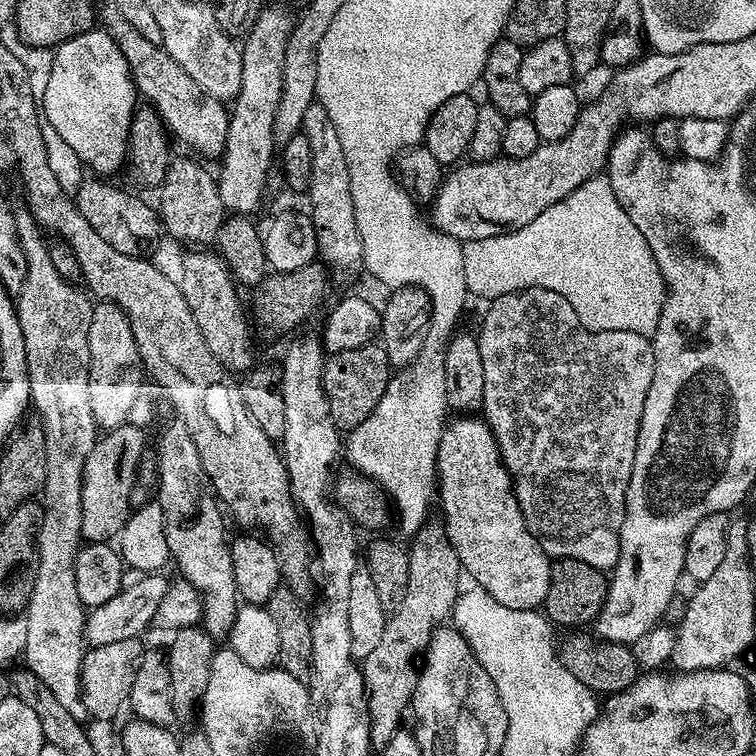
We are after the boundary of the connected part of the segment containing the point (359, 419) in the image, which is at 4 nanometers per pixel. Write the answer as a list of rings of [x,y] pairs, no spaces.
[[[379,343],[331,353],[324,361],[324,394],[337,429],[351,430],[366,422],[374,414],[389,379],[388,353]]]

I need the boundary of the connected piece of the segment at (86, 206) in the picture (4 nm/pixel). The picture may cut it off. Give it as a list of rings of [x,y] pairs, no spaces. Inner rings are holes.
[[[85,178],[78,186],[74,199],[82,218],[86,218],[86,222],[90,222],[90,226],[94,226],[97,234],[107,244],[114,246],[114,250],[131,256],[147,257],[148,251],[159,242],[160,236],[162,237],[162,225],[157,209],[120,188],[114,188],[104,180],[107,179]]]

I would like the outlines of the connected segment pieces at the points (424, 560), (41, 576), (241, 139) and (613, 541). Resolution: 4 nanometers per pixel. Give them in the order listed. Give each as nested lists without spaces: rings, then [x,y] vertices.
[[[424,523],[411,537],[412,548],[407,549],[410,582],[406,582],[406,595],[398,607],[391,609],[378,646],[374,646],[362,662],[364,691],[368,693],[370,742],[376,750],[384,748],[386,742],[401,731],[400,719],[409,711],[416,689],[418,661],[436,629],[451,617],[456,598],[462,591],[458,554],[444,533],[443,523],[432,523]]]
[[[20,206],[16,208],[16,221],[18,222],[18,240],[22,242],[22,254],[26,254],[26,282],[22,282],[22,286],[20,287],[18,295],[15,297],[14,303],[16,305],[16,317],[22,326],[22,338],[26,346],[28,381],[30,382],[30,394],[32,395],[30,404],[33,409],[37,408],[37,410],[40,411],[40,413],[38,413],[38,419],[40,423],[44,425],[44,437],[46,438],[46,482],[42,489],[42,503],[45,513],[37,538],[40,561],[38,562],[38,572],[36,579],[34,579],[33,590],[28,598],[26,611],[23,613],[24,621],[26,622],[26,646],[24,647],[22,658],[23,661],[24,659],[26,660],[24,664],[28,671],[40,678],[48,689],[51,690],[54,698],[57,698],[58,702],[61,703],[74,718],[78,718],[82,722],[89,717],[88,710],[81,698],[81,662],[84,660],[86,651],[84,642],[86,609],[83,602],[78,598],[78,586],[74,582],[74,562],[76,561],[76,552],[82,547],[80,531],[82,530],[82,478],[84,477],[84,467],[86,466],[86,458],[90,454],[90,450],[94,450],[98,439],[98,425],[94,414],[90,410],[90,318],[92,317],[94,304],[87,291],[81,290],[81,292],[79,292],[78,289],[80,288],[77,287],[75,283],[68,283],[65,278],[62,278],[61,274],[58,274],[52,259],[50,259],[49,241],[41,229],[40,223],[31,216],[27,207]]]
[[[265,6],[242,40],[240,89],[230,104],[228,134],[222,157],[224,165],[218,171],[220,197],[225,209],[232,214],[252,214],[259,206],[268,170],[274,166],[274,153],[278,148],[274,138],[274,114],[278,114],[278,98],[282,98],[282,64],[286,62],[286,42],[292,33],[293,23],[293,13]]]
[[[545,288],[522,289],[518,290],[516,293],[502,294],[501,297],[491,301],[487,307],[489,307],[488,313],[485,314],[484,321],[480,324],[480,332],[478,331],[480,349],[482,350],[482,371],[484,371],[486,377],[482,416],[488,425],[488,429],[494,434],[502,462],[506,466],[506,470],[512,476],[512,489],[516,491],[518,506],[522,510],[522,518],[526,522],[528,532],[534,534],[534,538],[540,543],[542,550],[550,558],[578,558],[578,562],[586,562],[590,566],[594,566],[601,570],[611,570],[615,568],[618,562],[618,554],[620,553],[620,531],[622,530],[624,511],[626,510],[626,490],[630,486],[630,470],[634,470],[634,450],[638,446],[638,430],[642,422],[642,406],[646,406],[646,394],[650,394],[650,382],[654,378],[654,350],[652,349],[651,339],[642,334],[634,334],[630,330],[591,332],[589,328],[583,328],[579,320],[566,311],[566,305],[562,298],[562,294],[554,294],[554,290],[546,290]]]

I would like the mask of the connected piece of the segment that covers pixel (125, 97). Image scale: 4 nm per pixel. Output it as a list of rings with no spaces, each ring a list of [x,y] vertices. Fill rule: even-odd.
[[[97,26],[56,45],[52,53],[52,69],[46,81],[46,90],[38,98],[43,119],[58,130],[58,135],[78,154],[85,169],[96,174],[116,172],[129,159],[128,134],[132,130],[132,114],[138,107],[136,84],[132,81],[132,71],[122,56],[122,50],[116,39],[103,27]]]

